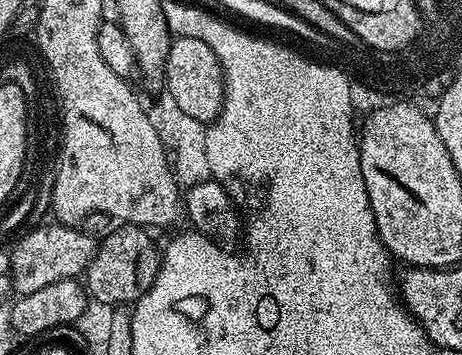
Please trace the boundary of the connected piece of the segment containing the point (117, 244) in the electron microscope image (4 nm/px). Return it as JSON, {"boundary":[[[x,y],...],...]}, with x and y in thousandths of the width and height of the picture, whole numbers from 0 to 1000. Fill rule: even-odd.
{"boundary":[[[260,634],[210,693],[208,718],[195,735],[186,766],[186,817],[201,845],[225,851],[245,868],[258,868],[262,859],[286,859],[307,828],[303,786],[312,803],[327,803],[335,792],[346,766],[351,718],[344,704],[329,707],[329,673],[320,662],[327,659],[301,634]]]}

